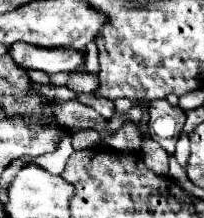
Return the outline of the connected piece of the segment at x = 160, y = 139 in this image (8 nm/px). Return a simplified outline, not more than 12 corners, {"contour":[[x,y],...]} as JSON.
{"contour":[[151,101],[149,135],[167,155],[185,125],[185,111]]}

